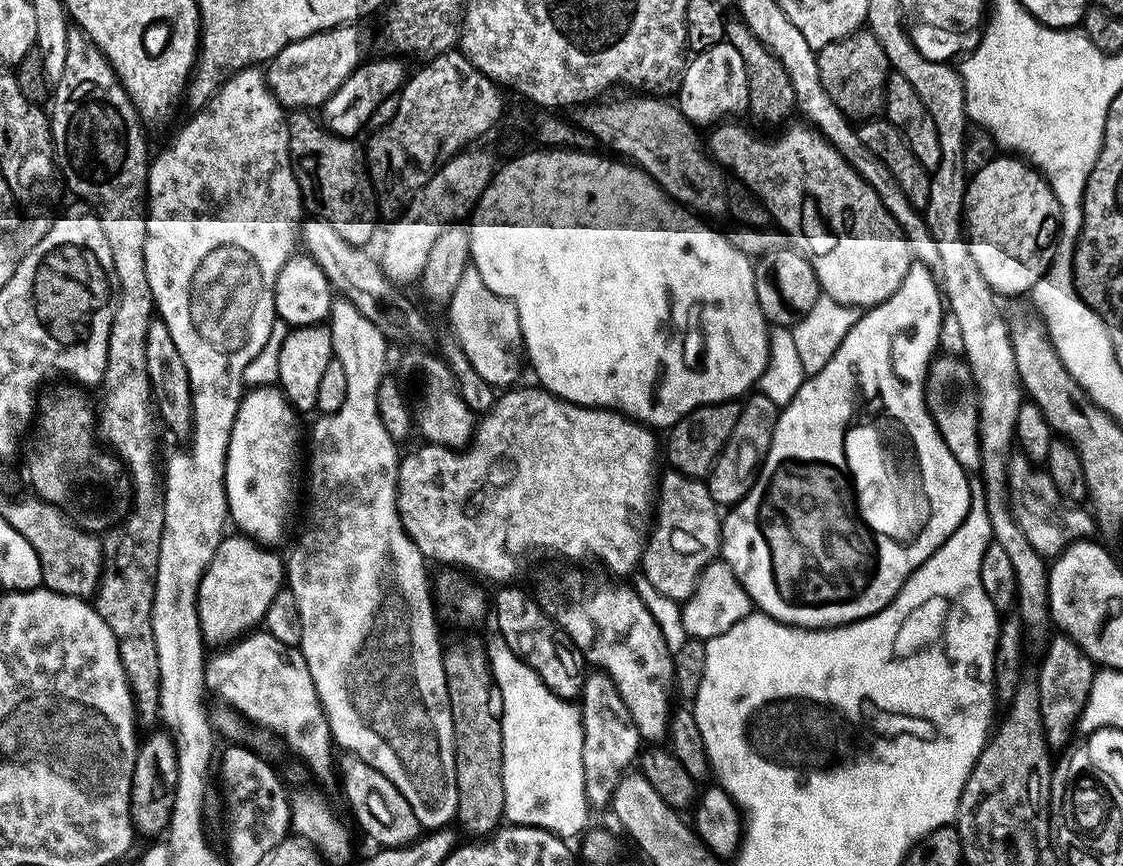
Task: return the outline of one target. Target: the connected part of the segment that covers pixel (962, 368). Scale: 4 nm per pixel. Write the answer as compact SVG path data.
M937 355L928 367L928 412L934 418L938 434L942 434L942 442L946 442L950 454L954 454L956 461L966 470L976 470L980 466L980 405L968 362L956 356Z

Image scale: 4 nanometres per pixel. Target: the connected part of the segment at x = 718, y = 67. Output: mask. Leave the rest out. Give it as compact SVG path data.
M730 43L710 46L710 50L695 53L687 61L686 67L679 77L680 112L693 126L708 124L715 126L729 118L736 118L748 106L748 83L746 82L746 66L738 55L738 50Z

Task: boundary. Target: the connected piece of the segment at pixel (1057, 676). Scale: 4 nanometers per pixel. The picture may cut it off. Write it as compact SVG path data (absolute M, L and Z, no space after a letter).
M1053 635L1043 648L1044 657L1040 660L1040 673L1035 673L1034 679L1038 686L1044 739L1047 740L1049 749L1057 750L1056 748L1066 747L1072 731L1077 731L1080 715L1090 696L1090 686L1098 668L1069 636Z

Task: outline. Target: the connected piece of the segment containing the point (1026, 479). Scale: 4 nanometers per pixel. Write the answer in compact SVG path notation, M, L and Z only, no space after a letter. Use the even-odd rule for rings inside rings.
M1023 454L1013 455L1008 462L1008 505L1012 507L1012 517L1016 519L1018 526L1022 526L1022 534L1026 534L1030 546L1034 546L1034 550L1038 550L1038 554L1045 558L1055 558L1062 550L1066 550L1066 546L1079 540L1093 539L1098 532L1096 517L1091 511L1079 503L1066 499L1058 490L1058 486L1054 486L1047 470L1037 466Z

